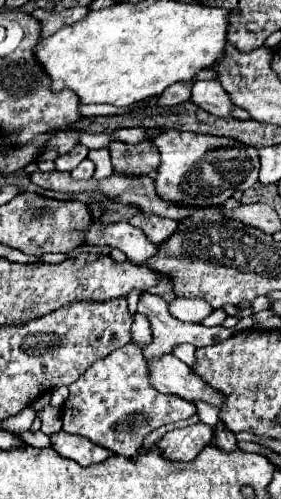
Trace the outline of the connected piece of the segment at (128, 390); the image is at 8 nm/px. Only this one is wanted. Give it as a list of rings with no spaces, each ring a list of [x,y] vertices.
[[[136,344],[122,346],[108,358],[94,362],[94,366],[68,388],[70,396],[62,406],[64,430],[88,438],[90,442],[126,458],[136,458],[142,448],[142,440],[154,428],[188,420],[196,414],[194,404],[184,402],[184,398],[176,398],[174,394],[162,394],[150,384],[148,360]]]

